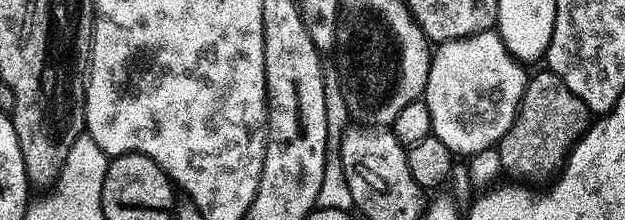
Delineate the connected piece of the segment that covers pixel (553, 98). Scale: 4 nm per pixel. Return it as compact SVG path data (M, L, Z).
M542 71L528 79L519 103L519 113L497 145L500 169L511 175L508 177L523 182L535 182L531 180L539 180L542 176L554 177L593 120L585 102L581 102L565 82L561 82L558 74Z

